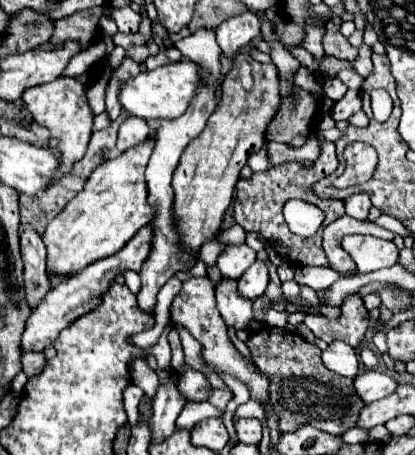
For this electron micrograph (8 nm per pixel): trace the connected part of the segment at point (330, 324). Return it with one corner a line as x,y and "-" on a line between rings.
350,293
344,297
340,305
342,315
338,319
326,319
318,315
318,319
306,319
308,329
322,341
344,341
350,347
358,347
368,331
368,309
358,293

